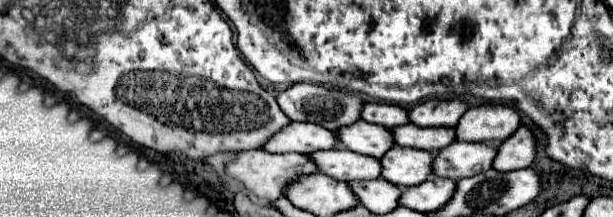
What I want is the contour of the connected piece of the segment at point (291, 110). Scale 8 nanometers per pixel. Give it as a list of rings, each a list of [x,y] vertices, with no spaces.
[[[294,84],[292,88],[278,94],[278,104],[290,120],[314,118],[310,122],[316,122],[316,118],[322,118],[322,120],[318,120],[318,124],[332,132],[344,124],[356,122],[360,118],[360,108],[362,108],[362,100],[358,100],[356,96],[342,92],[342,90],[328,90],[328,88],[316,86],[316,84]]]

